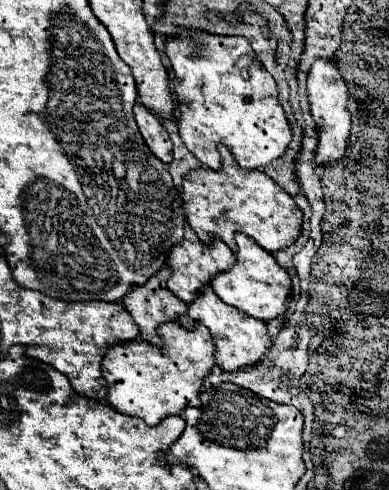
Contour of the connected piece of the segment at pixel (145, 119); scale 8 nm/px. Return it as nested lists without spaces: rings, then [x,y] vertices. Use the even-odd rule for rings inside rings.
[[[140,103],[134,105],[134,117],[136,117],[138,129],[140,129],[146,145],[150,147],[150,151],[162,163],[170,163],[172,161],[172,141],[168,137],[168,131],[164,129],[164,125],[158,121],[158,117]]]

